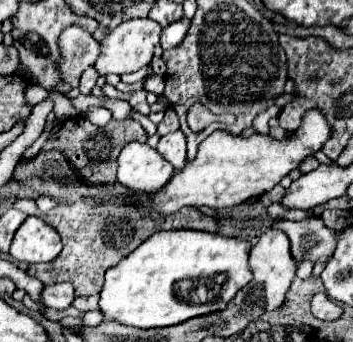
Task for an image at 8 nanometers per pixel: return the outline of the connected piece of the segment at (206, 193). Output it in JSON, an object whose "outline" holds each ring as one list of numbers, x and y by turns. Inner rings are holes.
{"outline":[[308,109,302,125,284,139,272,139,268,135,234,137,226,131,214,131,200,143,196,159,186,163,186,167,170,179,170,185,166,185,166,189,150,195,150,199,146,199,142,193,132,195,132,199,140,201,140,209,144,213,176,213,182,207,234,207,278,185,280,179,298,169,304,159,314,157,324,147,330,133,332,127,320,109]]}

